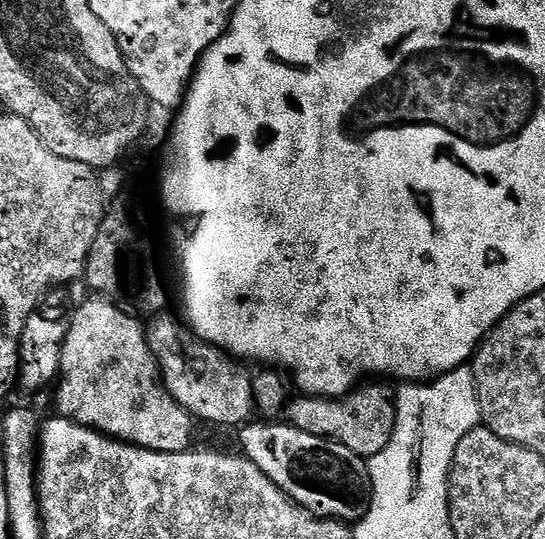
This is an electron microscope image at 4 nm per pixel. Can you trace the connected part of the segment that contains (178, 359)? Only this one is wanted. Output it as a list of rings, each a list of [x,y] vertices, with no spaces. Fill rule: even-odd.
[[[160,315],[146,327],[148,344],[154,353],[156,364],[160,366],[164,387],[201,424],[217,423],[220,427],[233,429],[247,424],[256,411],[252,375],[244,368],[247,366],[227,353],[221,354],[211,345],[205,346],[205,351],[195,351],[188,344],[189,328],[177,319],[172,315]]]

